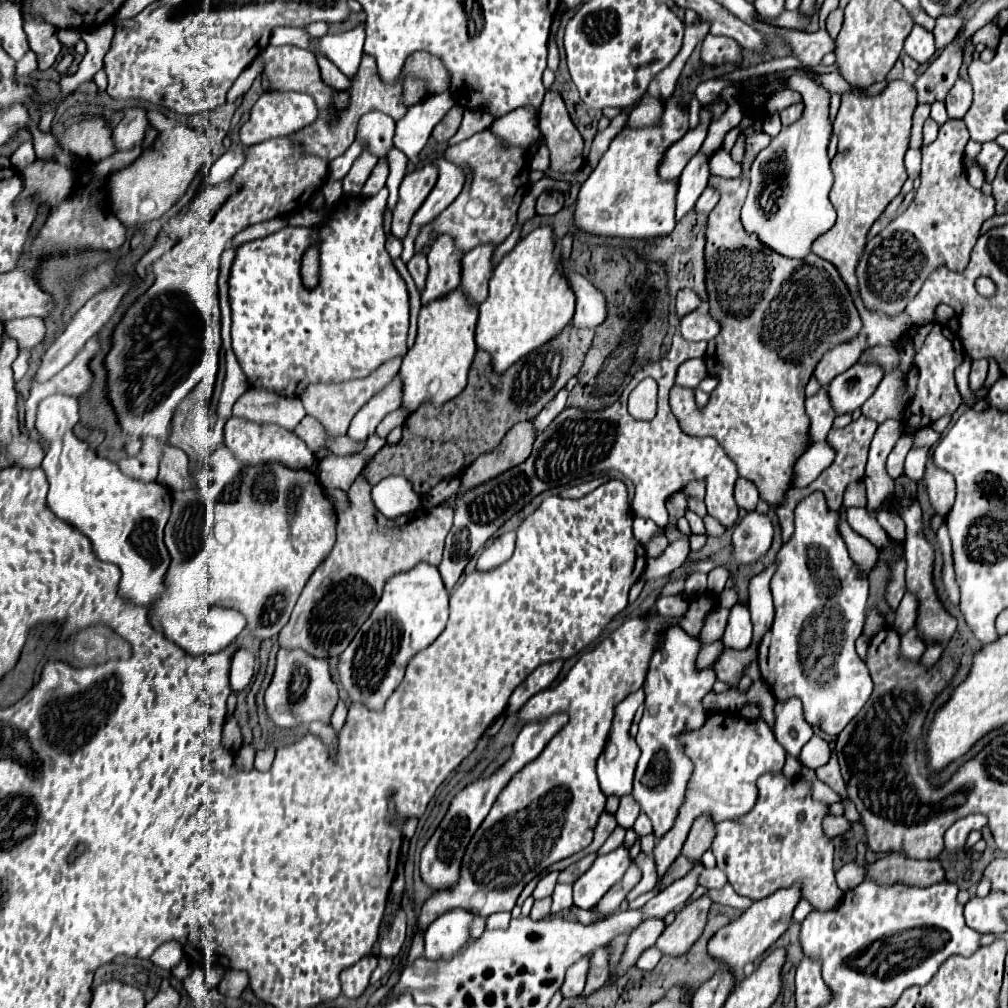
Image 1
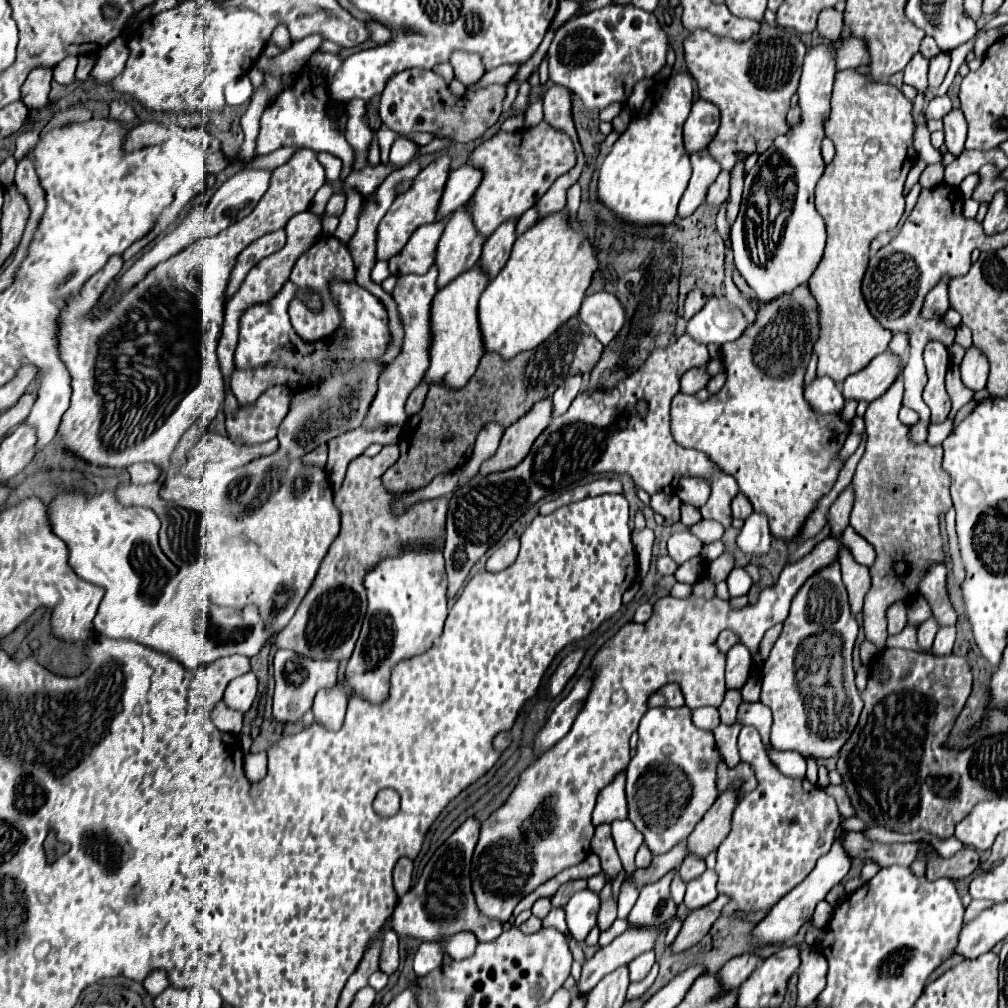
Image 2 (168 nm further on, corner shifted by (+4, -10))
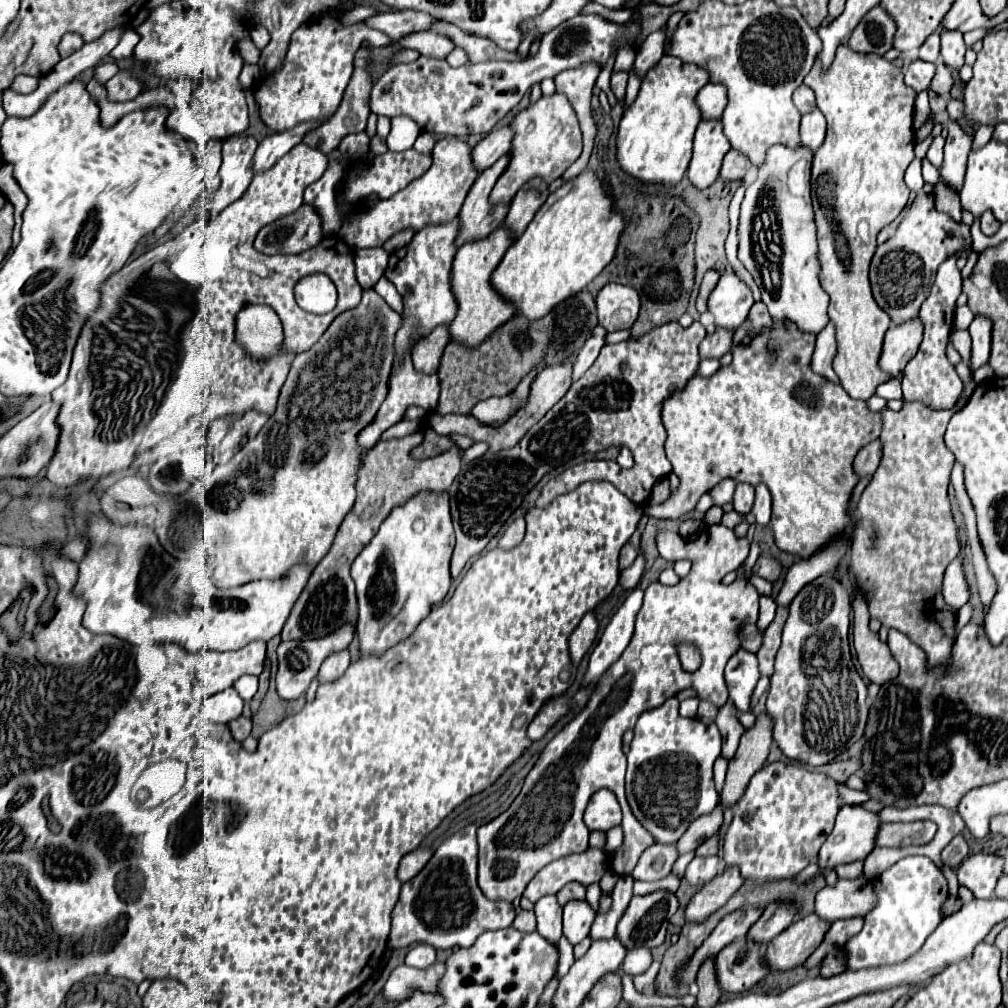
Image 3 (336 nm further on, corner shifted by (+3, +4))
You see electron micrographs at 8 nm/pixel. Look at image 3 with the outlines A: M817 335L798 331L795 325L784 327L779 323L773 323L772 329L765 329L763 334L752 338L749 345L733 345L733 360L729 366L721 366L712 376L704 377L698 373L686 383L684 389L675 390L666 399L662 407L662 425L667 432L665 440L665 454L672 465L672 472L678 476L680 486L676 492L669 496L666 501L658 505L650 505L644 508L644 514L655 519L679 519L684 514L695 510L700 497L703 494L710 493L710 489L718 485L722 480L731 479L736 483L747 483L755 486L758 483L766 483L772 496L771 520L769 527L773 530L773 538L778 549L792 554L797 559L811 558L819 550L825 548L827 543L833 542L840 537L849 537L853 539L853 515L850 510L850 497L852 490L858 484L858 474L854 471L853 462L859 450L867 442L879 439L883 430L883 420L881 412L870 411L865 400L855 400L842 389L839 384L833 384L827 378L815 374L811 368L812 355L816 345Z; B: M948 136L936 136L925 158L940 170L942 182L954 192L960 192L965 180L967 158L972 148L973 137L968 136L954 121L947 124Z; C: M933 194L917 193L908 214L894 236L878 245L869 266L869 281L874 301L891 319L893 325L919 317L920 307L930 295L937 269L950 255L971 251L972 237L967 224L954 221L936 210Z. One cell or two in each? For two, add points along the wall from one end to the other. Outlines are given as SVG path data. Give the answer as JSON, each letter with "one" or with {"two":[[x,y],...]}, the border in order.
{"A":"one","B":{"two":[[945,138],[942,148],[942,161],[939,168]]},"C":"one"}

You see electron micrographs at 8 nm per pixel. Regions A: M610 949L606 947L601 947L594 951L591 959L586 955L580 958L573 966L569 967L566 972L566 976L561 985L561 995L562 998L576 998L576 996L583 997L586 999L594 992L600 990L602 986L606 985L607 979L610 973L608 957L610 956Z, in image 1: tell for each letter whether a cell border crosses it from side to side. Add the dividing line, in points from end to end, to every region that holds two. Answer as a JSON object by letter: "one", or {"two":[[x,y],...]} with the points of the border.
{"A":{"two":[[590,959],[585,983],[580,994]]}}

